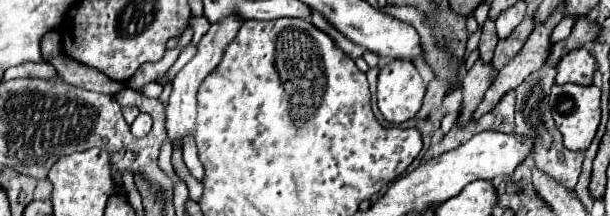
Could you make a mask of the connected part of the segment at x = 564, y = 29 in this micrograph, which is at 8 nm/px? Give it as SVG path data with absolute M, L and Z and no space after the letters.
M565 17L553 30L551 35L551 43L554 45L557 42L565 40L571 33L575 23L575 18Z

